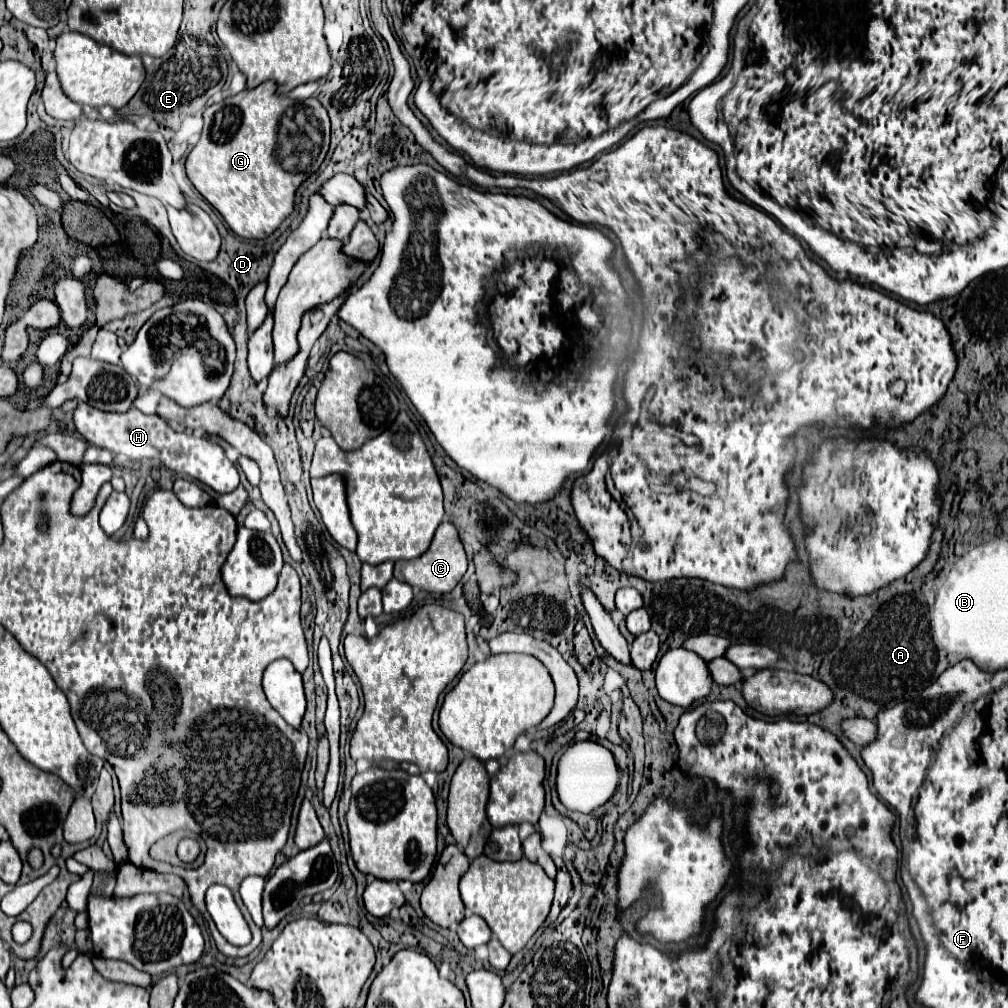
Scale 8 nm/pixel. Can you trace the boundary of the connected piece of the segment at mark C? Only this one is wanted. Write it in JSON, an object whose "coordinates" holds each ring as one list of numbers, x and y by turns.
{"coordinates":[[442,521,434,539,432,539,432,545,428,547,428,551,422,557,412,559,412,561,396,561,394,577,398,581,404,581,404,583,418,587,422,591,428,591,428,593,448,593,464,577,466,565,468,565,466,553,464,553,462,541,458,537,458,529,450,521]]}

